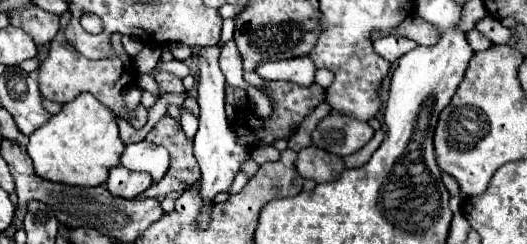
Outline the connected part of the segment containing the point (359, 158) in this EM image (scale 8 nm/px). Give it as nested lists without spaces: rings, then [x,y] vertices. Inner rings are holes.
[[[383,130],[376,131],[373,138],[359,152],[343,158],[345,160],[345,166],[347,168],[359,168],[359,166],[363,166],[373,156],[373,152],[379,148],[379,144],[383,142],[384,138],[385,132]]]

